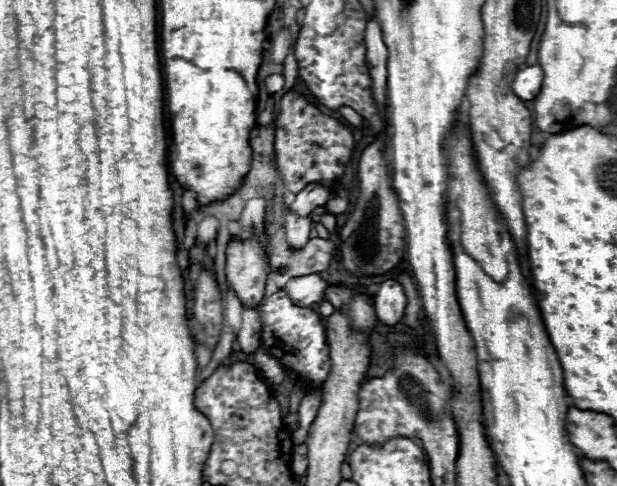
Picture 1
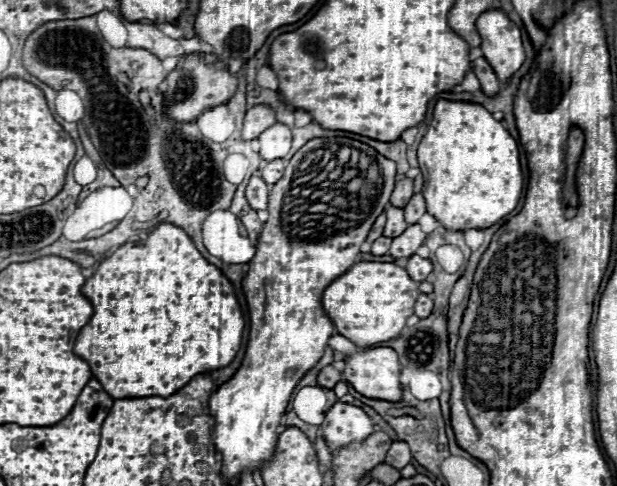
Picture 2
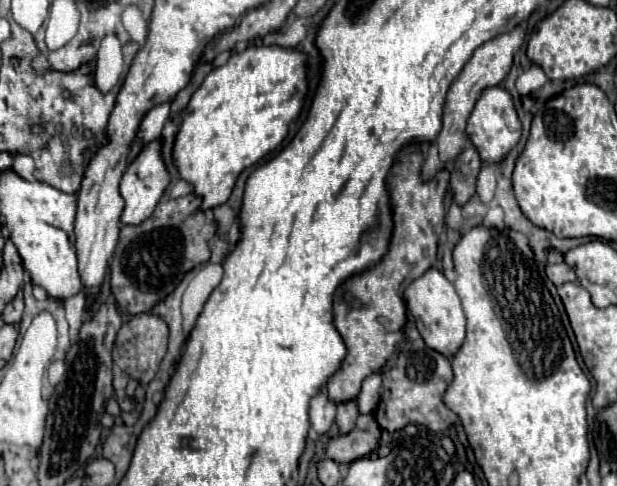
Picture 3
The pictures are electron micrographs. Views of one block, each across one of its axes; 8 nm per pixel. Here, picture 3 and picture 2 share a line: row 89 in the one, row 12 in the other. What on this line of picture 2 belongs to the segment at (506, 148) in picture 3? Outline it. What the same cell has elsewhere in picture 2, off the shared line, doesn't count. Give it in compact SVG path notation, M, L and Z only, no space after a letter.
M502 10L484 12L476 22L482 36L482 52L502 82L510 82L524 62L520 28Z

